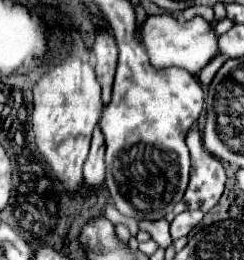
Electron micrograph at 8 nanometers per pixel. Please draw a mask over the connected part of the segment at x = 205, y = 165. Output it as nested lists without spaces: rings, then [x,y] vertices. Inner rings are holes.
[[[196,123],[188,131],[186,145],[190,149],[190,159],[192,159],[188,191],[184,193],[182,201],[174,207],[174,211],[170,211],[164,217],[166,221],[172,221],[176,211],[186,211],[186,209],[202,209],[204,213],[208,213],[218,203],[218,199],[224,191],[224,183],[226,183],[224,167],[216,157],[212,157],[202,147]]]

